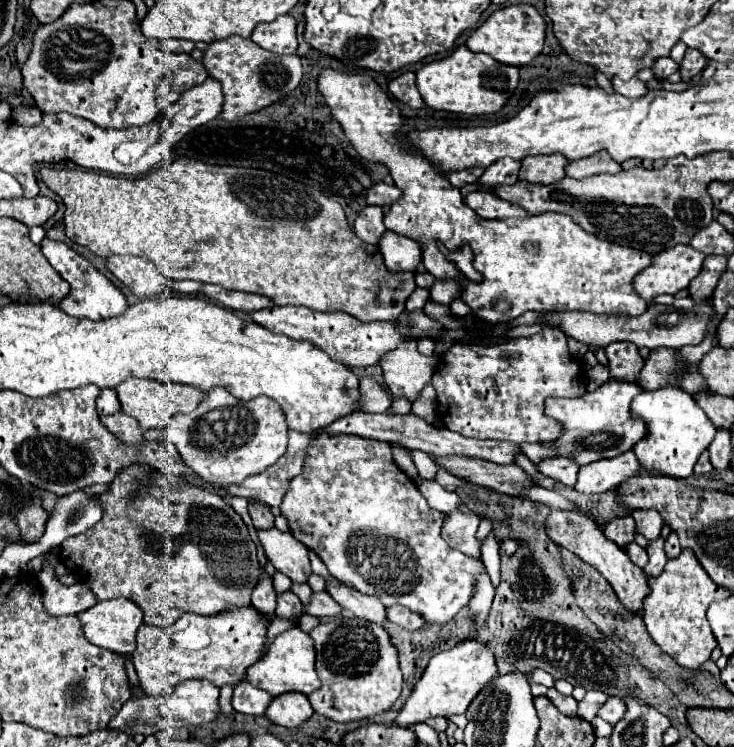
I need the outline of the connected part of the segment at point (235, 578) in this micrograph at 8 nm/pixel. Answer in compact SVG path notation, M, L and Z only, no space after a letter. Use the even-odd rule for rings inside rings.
M136 465L120 471L110 483L108 493L100 495L100 503L104 507L104 519L98 527L68 537L58 555L78 581L92 587L100 601L126 597L144 611L146 625L158 627L172 627L184 613L218 615L230 607L250 605L250 595L260 581L256 543L242 517L220 495L180 483L174 475L160 475L160 471Z

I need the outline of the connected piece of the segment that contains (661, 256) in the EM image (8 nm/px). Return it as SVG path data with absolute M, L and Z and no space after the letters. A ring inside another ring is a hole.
M676 245L668 251L660 251L654 257L654 263L636 275L634 289L646 301L652 301L662 293L674 295L686 289L700 273L704 257L704 253L692 249L690 245Z

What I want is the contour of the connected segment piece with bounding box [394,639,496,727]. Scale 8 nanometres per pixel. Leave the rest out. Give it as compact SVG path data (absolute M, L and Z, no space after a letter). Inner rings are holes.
M474 639L462 641L454 649L442 651L430 659L424 675L414 685L410 697L406 699L398 717L394 719L394 725L412 727L416 723L424 723L430 717L452 717L456 713L466 713L474 697L494 677L496 677L496 661L492 659L492 651L488 649L488 645L482 645Z

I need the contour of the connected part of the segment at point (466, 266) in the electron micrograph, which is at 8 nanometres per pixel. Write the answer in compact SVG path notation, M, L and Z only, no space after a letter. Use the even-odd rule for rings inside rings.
M465 244L456 251L450 251L450 253L446 253L446 255L450 255L448 261L452 261L452 263L456 265L456 269L458 269L468 281L474 281L474 283L480 283L480 281L482 281L482 275L474 269L474 254L468 244Z

